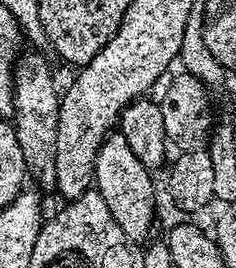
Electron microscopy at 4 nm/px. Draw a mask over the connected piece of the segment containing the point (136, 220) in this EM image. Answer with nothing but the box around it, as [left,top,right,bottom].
[92,134,154,241]

